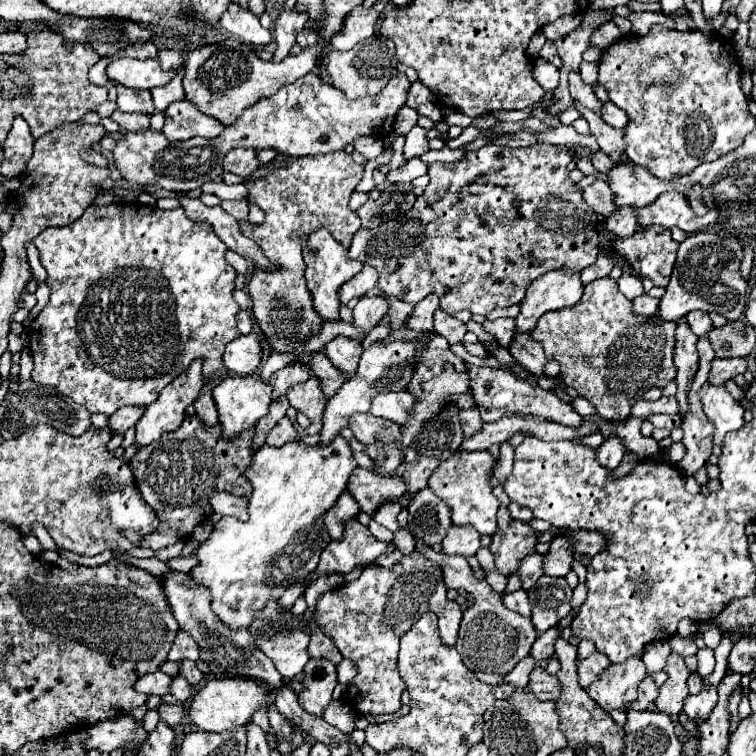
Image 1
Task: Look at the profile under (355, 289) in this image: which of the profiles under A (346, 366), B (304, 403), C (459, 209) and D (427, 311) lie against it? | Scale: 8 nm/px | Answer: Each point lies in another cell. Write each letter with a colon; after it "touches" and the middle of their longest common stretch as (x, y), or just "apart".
A: apart
B: apart
C: touches (374, 268)
D: apart

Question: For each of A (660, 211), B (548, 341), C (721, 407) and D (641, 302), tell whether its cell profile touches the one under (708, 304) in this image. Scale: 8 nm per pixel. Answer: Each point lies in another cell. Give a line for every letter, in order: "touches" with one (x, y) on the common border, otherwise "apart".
A: touches (700, 231)
B: touches (665, 318)
C: apart
D: touches (658, 306)

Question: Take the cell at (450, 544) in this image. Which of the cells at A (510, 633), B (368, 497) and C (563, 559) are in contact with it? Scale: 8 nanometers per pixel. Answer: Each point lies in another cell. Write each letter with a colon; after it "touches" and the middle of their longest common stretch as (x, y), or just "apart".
A: touches (453, 554)
B: apart
C: apart

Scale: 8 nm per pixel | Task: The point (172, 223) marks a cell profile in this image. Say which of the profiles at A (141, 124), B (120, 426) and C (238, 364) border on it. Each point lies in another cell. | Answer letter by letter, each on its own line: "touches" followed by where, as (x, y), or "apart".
A: apart
B: touches (125, 406)
C: touches (224, 351)

